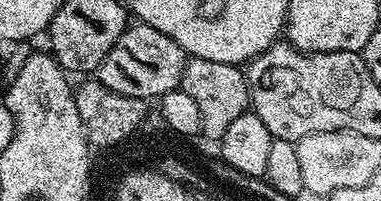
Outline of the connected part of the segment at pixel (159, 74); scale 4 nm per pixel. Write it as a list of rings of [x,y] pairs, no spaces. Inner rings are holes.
[[[136,21],[128,26],[122,37],[118,37],[114,49],[106,53],[98,68],[98,82],[106,85],[106,89],[114,89],[114,93],[122,93],[126,97],[156,101],[161,95],[180,87],[185,62],[186,52],[180,48],[178,41],[166,37],[166,33],[158,33],[158,29],[150,25]]]

